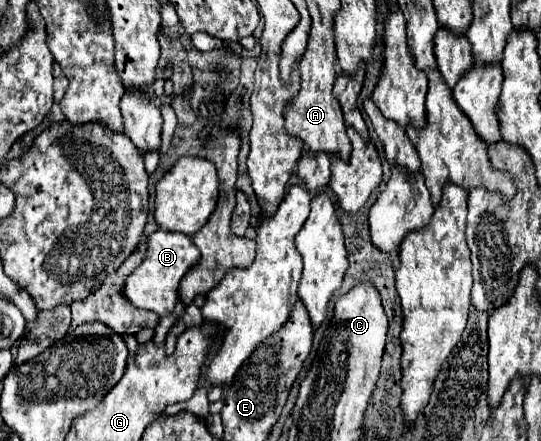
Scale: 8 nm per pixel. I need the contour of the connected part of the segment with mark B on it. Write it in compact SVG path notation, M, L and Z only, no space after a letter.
M163 229L155 231L151 237L147 237L145 259L125 281L127 299L139 309L149 309L163 317L175 307L179 283L187 275L187 271L199 263L199 259L201 259L201 253L189 235L175 233L175 231L163 231Z

